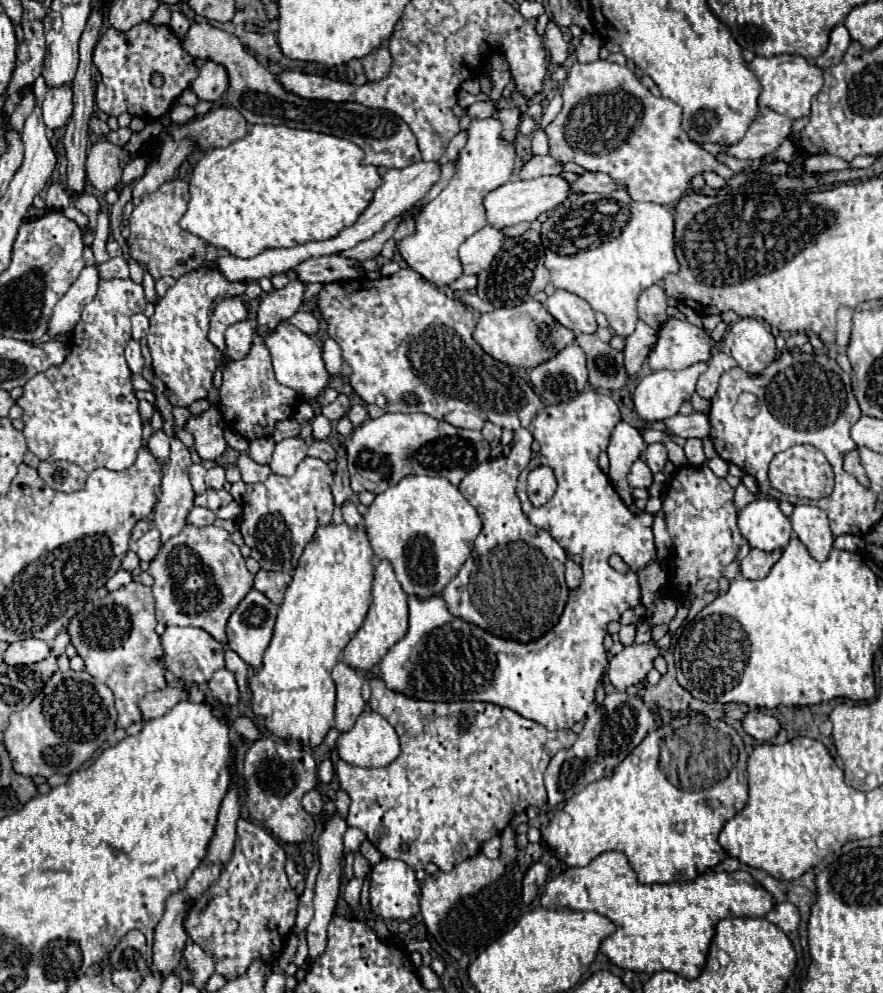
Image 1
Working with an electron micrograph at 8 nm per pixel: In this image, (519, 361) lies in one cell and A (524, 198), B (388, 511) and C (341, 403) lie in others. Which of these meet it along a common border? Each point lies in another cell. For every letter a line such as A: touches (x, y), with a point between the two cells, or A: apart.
A: apart
B: apart
C: apart

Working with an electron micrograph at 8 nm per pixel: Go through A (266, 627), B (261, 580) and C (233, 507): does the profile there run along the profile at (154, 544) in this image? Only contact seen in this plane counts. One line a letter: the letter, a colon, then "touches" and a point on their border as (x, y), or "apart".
A: apart
B: apart
C: apart

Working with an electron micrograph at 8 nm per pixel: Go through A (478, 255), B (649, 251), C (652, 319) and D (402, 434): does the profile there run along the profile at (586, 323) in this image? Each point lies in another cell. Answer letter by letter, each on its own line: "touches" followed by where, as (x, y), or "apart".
A: apart
B: touches (578, 297)
C: apart
D: apart

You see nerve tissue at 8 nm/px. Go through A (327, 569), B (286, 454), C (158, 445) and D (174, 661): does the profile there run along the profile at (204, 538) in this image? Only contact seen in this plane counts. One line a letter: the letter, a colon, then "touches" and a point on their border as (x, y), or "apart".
A: apart
B: apart
C: apart
D: touches (201, 628)

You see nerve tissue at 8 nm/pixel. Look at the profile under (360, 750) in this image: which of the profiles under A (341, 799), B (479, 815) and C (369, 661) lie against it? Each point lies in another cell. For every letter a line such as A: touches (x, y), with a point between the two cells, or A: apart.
A: apart
B: touches (396, 735)
C: apart

